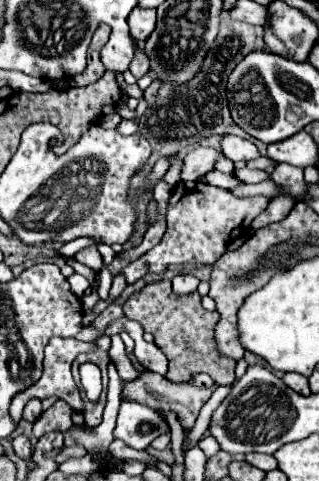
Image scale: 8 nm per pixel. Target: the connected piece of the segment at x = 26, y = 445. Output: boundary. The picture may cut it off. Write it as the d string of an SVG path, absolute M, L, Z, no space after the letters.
M19 434L17 438L13 438L13 450L19 458L31 458L31 440L25 434Z

